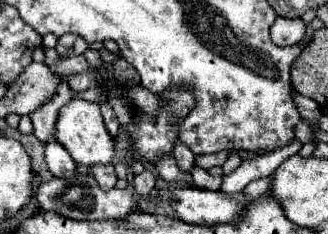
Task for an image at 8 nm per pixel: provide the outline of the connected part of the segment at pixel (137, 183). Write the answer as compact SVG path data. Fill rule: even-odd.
M148 169L134 175L134 179L132 179L132 187L134 187L134 191L138 195L148 195L154 189L154 183L156 183L156 175L152 171L148 171Z

